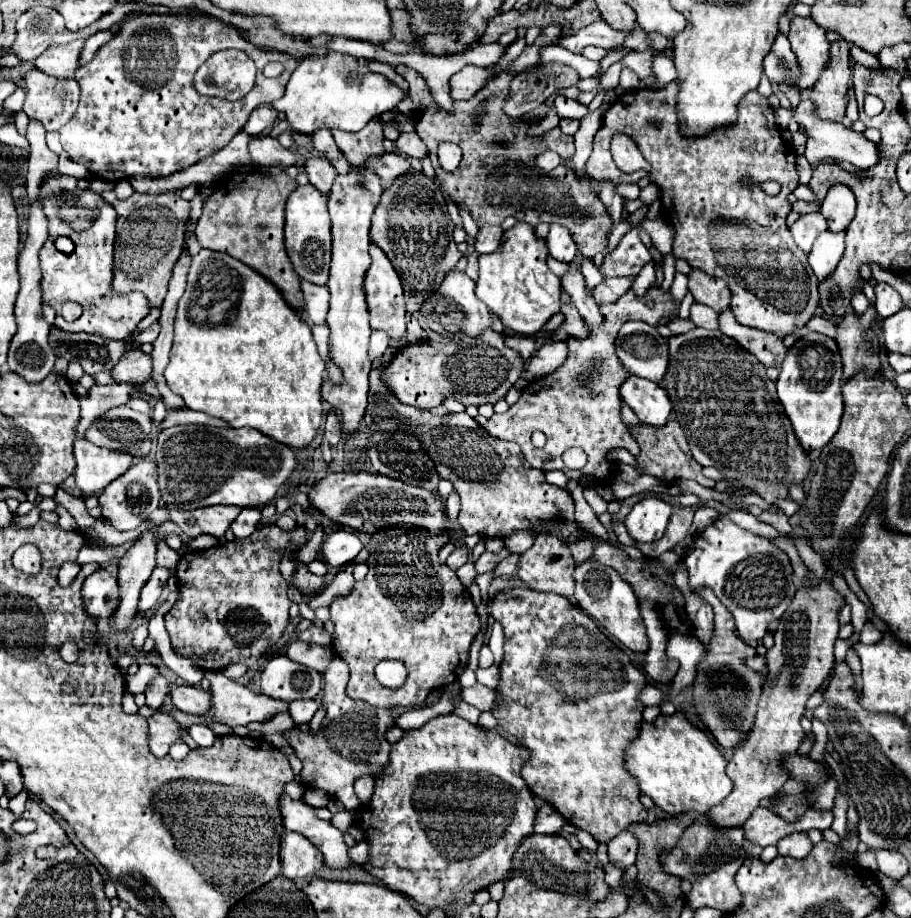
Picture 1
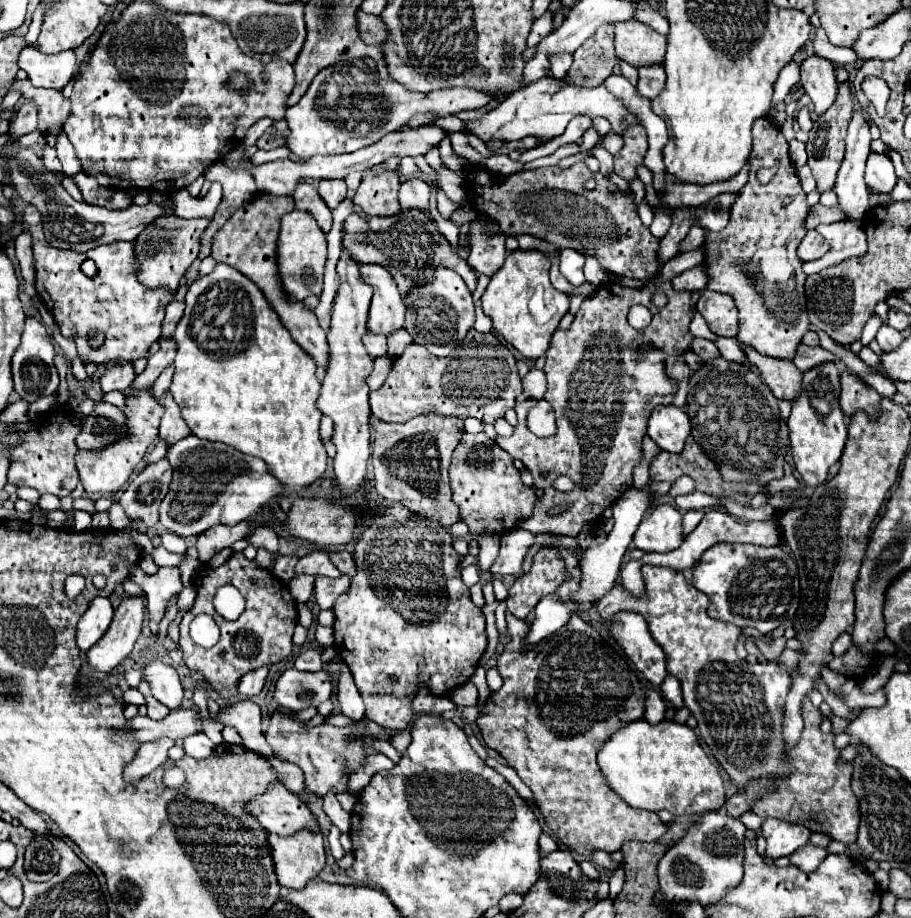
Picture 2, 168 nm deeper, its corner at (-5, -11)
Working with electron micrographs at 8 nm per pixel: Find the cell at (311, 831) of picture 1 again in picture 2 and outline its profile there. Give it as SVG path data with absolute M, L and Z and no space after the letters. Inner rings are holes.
M271 782L263 794L251 798L245 804L245 812L255 816L267 832L283 836L289 836L301 828L317 828L317 818L311 810L279 782Z

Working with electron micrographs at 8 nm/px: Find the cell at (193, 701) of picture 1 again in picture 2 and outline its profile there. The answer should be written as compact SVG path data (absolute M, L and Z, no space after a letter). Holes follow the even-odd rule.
M149 660L143 666L143 680L149 682L153 698L157 698L171 710L179 708L183 700L183 686L179 682L179 676L175 674L175 668L161 660Z

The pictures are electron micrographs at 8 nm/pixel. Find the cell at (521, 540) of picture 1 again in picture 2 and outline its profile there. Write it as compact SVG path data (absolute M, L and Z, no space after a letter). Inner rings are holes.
M511 530L511 534L505 534L501 538L501 550L497 560L493 562L493 566L489 568L489 572L493 576L521 576L521 564L523 558L529 550L529 546L533 544L533 534L525 532L525 530Z

